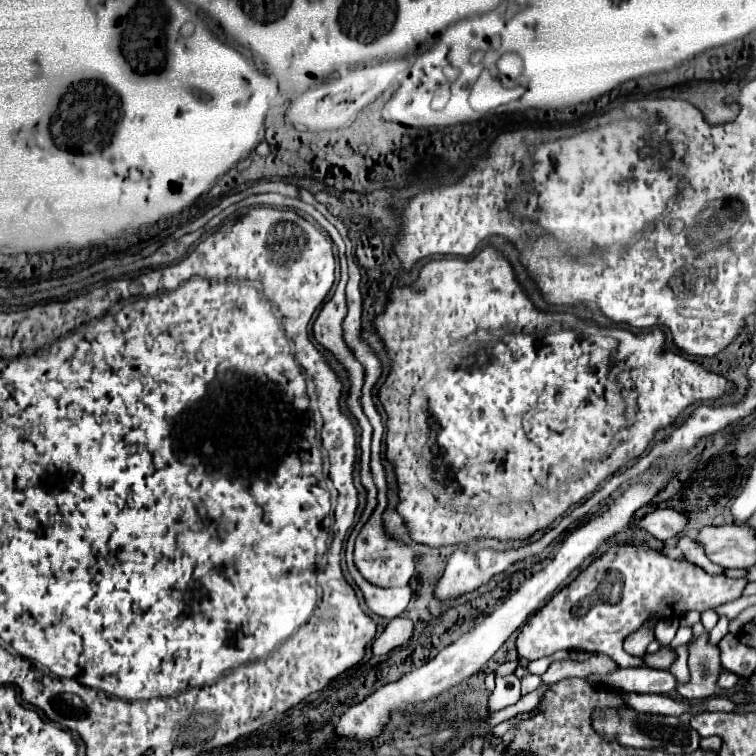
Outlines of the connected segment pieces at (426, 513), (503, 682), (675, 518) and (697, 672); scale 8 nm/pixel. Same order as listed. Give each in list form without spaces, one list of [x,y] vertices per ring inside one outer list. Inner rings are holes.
[[[486,244],[472,258],[430,260],[428,264],[422,266],[416,282],[390,292],[384,314],[378,314],[372,320],[372,326],[378,334],[378,338],[384,342],[384,348],[386,348],[388,358],[392,362],[392,370],[388,372],[384,384],[378,390],[378,398],[380,398],[384,410],[388,414],[386,446],[410,446],[418,454],[418,464],[414,464],[414,472],[416,472],[416,480],[420,482],[420,486],[406,486],[404,488],[404,480],[396,480],[398,490],[400,490],[400,502],[396,506],[396,512],[402,516],[404,524],[408,526],[412,542],[418,542],[418,544],[424,544],[424,546],[430,546],[430,548],[442,548],[442,546],[470,548],[476,540],[482,540],[482,538],[496,538],[496,540],[502,540],[502,542],[504,540],[524,540],[524,542],[528,542],[534,532],[548,528],[552,522],[556,521],[556,518],[573,509],[586,496],[590,496],[592,492],[596,492],[600,482],[604,482],[608,476],[618,472],[628,462],[636,460],[650,446],[654,434],[658,430],[668,428],[670,424],[674,424],[674,420],[680,416],[680,412],[686,410],[690,404],[706,404],[706,400],[718,400],[720,396],[730,394],[736,388],[728,378],[704,370],[698,362],[692,362],[692,360],[688,360],[680,354],[674,354],[674,352],[664,354],[665,335],[659,328],[654,328],[653,333],[650,331],[649,333],[638,333],[636,335],[628,330],[613,329],[613,332],[609,332],[611,336],[601,334],[601,329],[592,321],[584,320],[582,322],[584,332],[582,330],[576,332],[574,328],[568,328],[568,326],[576,326],[580,322],[582,320],[578,320],[574,314],[540,312],[534,306],[534,302],[526,296],[520,282],[516,280],[512,264],[502,256],[500,250],[496,250],[490,244]],[[552,327],[562,328],[558,332],[548,332],[546,330],[546,328]],[[478,328],[514,328],[514,330],[524,330],[524,332],[528,332],[528,330],[546,330],[546,332],[542,332],[542,334],[522,334],[522,332],[504,330],[502,336],[492,338],[490,342],[472,342],[468,338],[468,334],[476,332]],[[627,364],[630,364],[630,370],[624,372],[626,371],[624,367],[627,367]],[[620,386],[624,386],[628,390],[628,402],[632,402],[632,404],[636,404],[636,394],[640,394],[640,414],[636,414],[636,416],[626,414],[626,400],[620,392],[622,390]],[[608,430],[610,432],[616,430],[616,438],[612,438],[612,446],[608,446],[608,440],[610,440]]]
[[[510,674],[506,678],[496,678],[496,690],[488,698],[488,712],[498,712],[520,700],[520,680]]]
[[[654,510],[650,514],[646,514],[638,526],[648,530],[652,536],[656,536],[658,540],[668,540],[674,538],[676,534],[680,534],[688,524],[688,516],[676,510]]]
[[[702,634],[696,644],[688,646],[690,650],[688,666],[690,666],[692,680],[690,684],[676,686],[678,696],[686,700],[704,700],[716,692],[716,678],[718,678],[718,672],[722,670],[720,652],[718,652],[718,646],[710,646],[706,638],[708,634]]]

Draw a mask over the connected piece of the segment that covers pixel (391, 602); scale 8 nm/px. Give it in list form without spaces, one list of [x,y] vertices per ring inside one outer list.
[[[362,512],[360,520],[354,524],[354,528],[350,532],[350,538],[348,538],[348,544],[346,544],[348,572],[350,572],[352,580],[356,582],[356,586],[360,588],[360,592],[364,596],[364,602],[370,608],[370,612],[392,620],[392,618],[398,618],[404,612],[404,608],[408,606],[408,602],[412,598],[412,590],[408,586],[402,586],[402,588],[378,588],[378,586],[372,586],[370,582],[366,582],[360,576],[360,572],[356,570],[356,566],[352,562],[352,550],[354,550],[354,540],[356,540],[360,528],[364,526],[364,522],[366,522],[366,512]]]

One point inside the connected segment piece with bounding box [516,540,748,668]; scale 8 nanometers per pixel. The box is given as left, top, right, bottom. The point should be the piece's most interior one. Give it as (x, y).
(632, 582)

